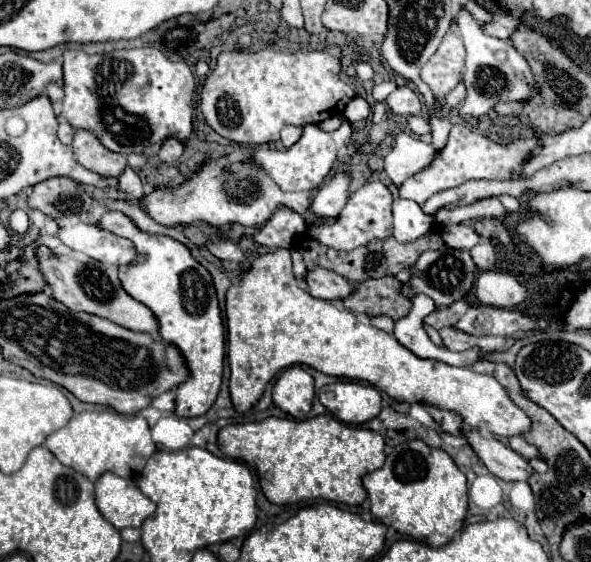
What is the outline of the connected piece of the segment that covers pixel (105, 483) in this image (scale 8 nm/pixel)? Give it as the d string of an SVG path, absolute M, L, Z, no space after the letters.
M103 473L95 481L95 503L103 517L119 531L125 527L141 527L155 511L155 503L139 491L133 479L123 479L115 473Z

